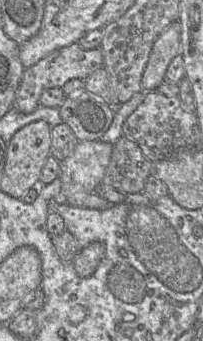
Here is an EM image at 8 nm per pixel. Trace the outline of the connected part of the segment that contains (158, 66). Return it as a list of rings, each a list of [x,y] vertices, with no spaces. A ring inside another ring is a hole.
[[[177,20],[172,22],[153,44],[142,76],[142,91],[156,90],[164,81],[168,65],[179,54],[182,54],[181,24]]]

